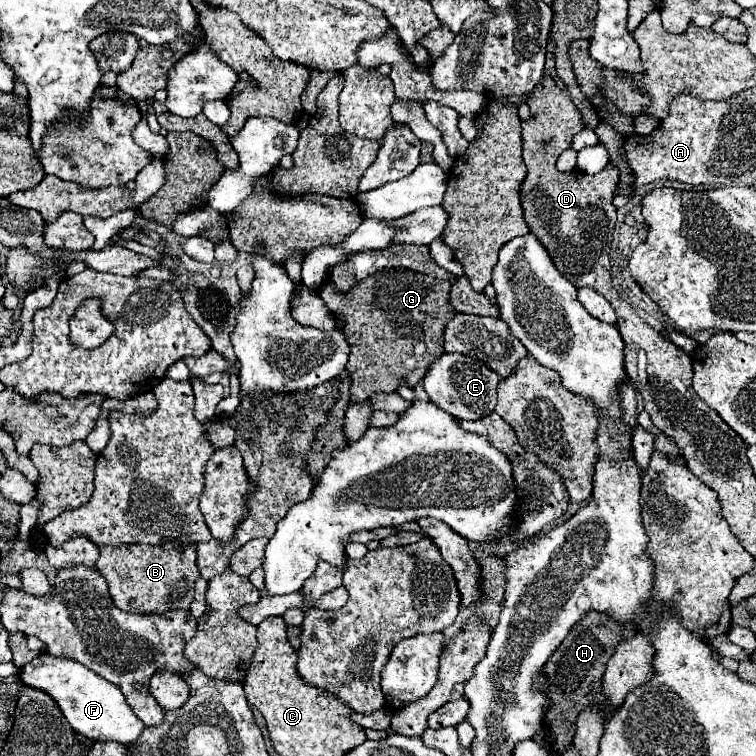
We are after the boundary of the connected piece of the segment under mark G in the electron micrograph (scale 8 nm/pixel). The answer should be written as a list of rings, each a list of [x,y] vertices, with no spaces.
[[[387,268],[381,272],[375,272],[373,276],[361,280],[351,292],[339,294],[331,280],[323,282],[321,288],[317,288],[317,294],[323,298],[325,306],[335,314],[343,316],[347,320],[345,336],[351,346],[351,356],[347,362],[347,372],[351,374],[351,402],[365,402],[371,394],[377,392],[395,392],[401,384],[407,384],[409,388],[415,388],[423,376],[429,370],[429,364],[437,360],[443,350],[443,330],[447,322],[453,318],[455,310],[449,304],[449,280],[437,280],[413,270],[403,268]]]

